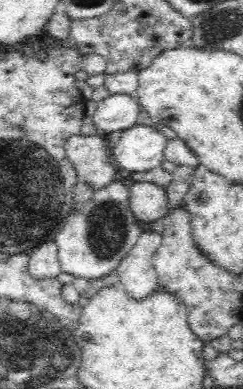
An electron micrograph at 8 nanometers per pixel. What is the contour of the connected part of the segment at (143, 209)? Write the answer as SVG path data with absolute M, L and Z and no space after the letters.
M137 182L130 191L130 209L137 220L151 224L170 213L165 188L155 183Z

